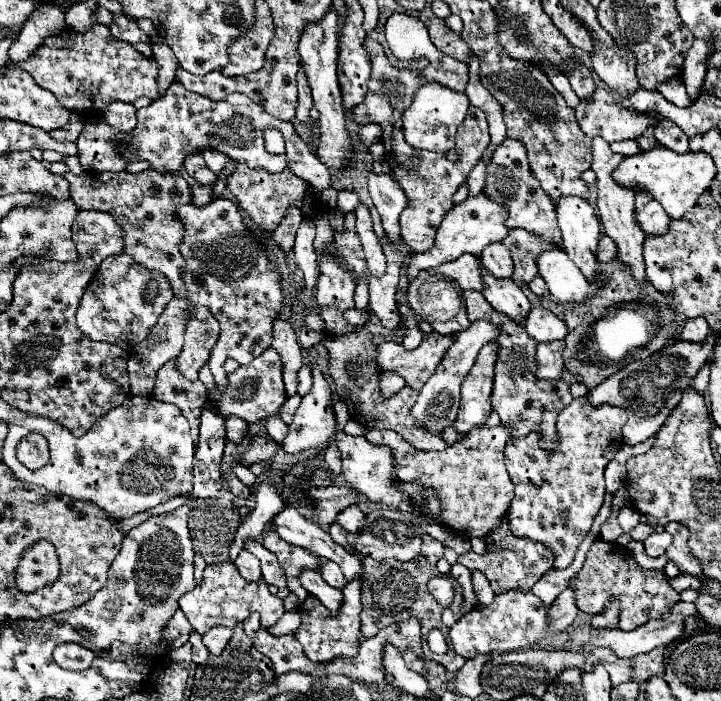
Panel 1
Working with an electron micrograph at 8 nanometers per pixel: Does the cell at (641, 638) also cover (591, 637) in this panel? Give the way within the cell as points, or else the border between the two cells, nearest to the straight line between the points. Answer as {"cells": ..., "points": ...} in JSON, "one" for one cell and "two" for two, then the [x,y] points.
{"cells":"one","points":[[616,639]]}

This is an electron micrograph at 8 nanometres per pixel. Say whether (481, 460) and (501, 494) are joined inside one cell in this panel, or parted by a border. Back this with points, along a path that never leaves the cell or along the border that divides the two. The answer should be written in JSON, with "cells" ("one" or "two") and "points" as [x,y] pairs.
{"cells":"one","points":[[490,477]]}

